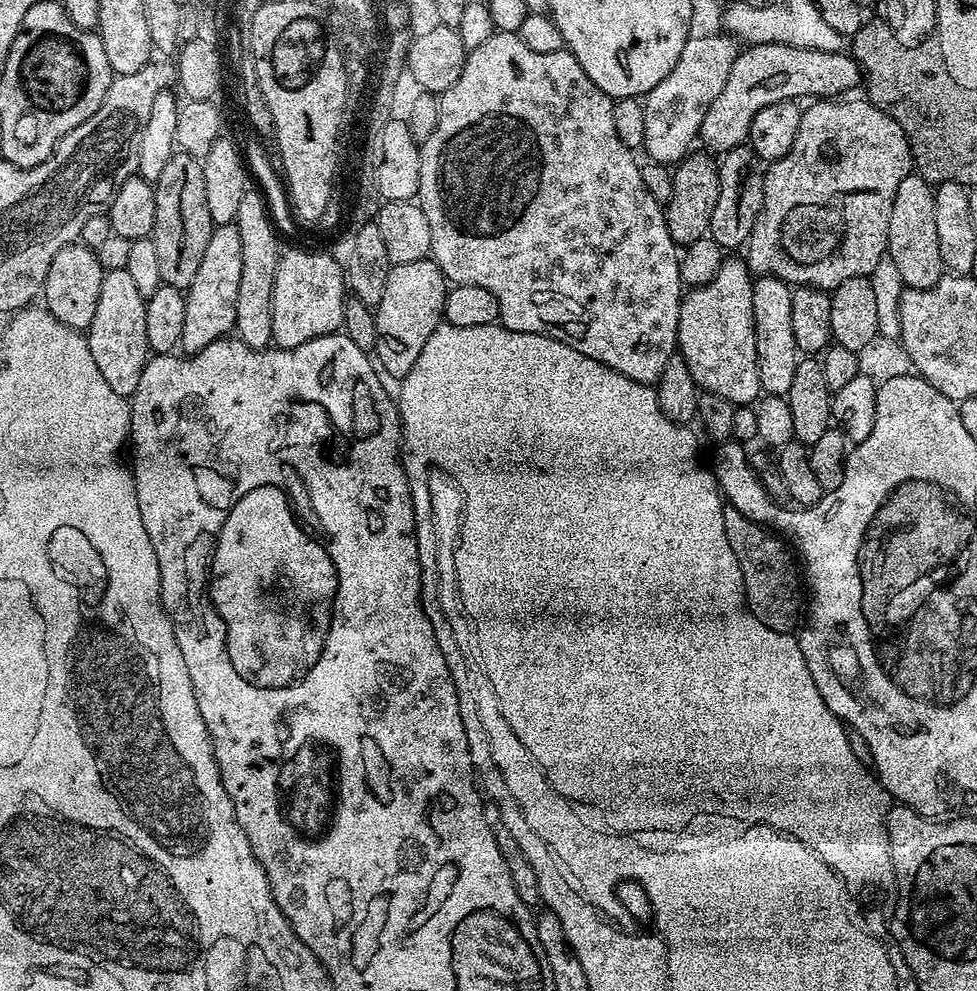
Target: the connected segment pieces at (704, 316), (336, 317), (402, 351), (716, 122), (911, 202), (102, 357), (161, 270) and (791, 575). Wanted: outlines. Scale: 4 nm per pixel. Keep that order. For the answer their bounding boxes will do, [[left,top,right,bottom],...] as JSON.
[[676,258,762,406],[272,248,346,348],[374,258,450,378],[699,44,861,154],[887,172,944,289],[86,270,150,398],[150,151,213,290],[722,505,802,633]]

